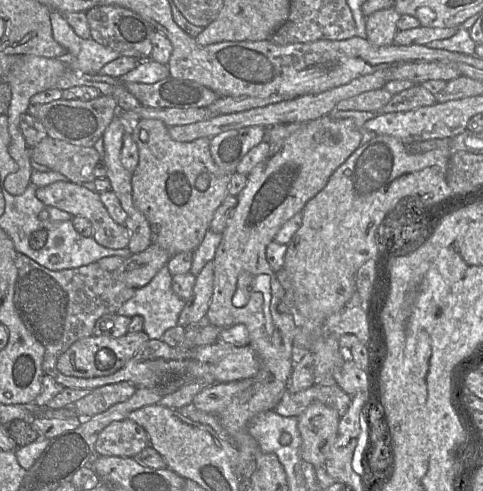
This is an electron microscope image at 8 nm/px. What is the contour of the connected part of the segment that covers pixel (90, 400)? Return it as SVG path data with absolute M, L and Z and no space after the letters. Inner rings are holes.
M118 382L101 386L76 401L71 407L79 418L90 418L111 406L128 400L136 391L130 382Z

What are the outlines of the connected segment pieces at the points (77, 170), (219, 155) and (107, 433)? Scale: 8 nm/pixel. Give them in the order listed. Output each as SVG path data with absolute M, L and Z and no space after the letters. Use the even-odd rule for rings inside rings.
M49 136L30 149L30 158L78 185L93 182L94 168L101 162L94 147L76 146Z
M250 126L222 132L210 138L210 153L223 171L233 174L247 152L264 140L266 128Z
M126 418L110 423L99 433L95 451L99 456L132 458L149 445L145 429Z

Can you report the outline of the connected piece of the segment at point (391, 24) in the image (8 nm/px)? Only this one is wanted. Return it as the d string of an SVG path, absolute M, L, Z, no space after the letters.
M394 7L376 11L366 18L368 41L375 46L386 46L393 43L400 14Z

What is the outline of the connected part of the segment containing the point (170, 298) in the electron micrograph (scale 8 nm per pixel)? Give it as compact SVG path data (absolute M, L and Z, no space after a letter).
M166 264L148 285L136 289L133 297L126 301L116 312L130 318L136 315L142 316L144 319L142 331L148 335L149 340L161 340L166 330L178 325L178 318L186 302L180 299L172 290L172 278L173 276Z

